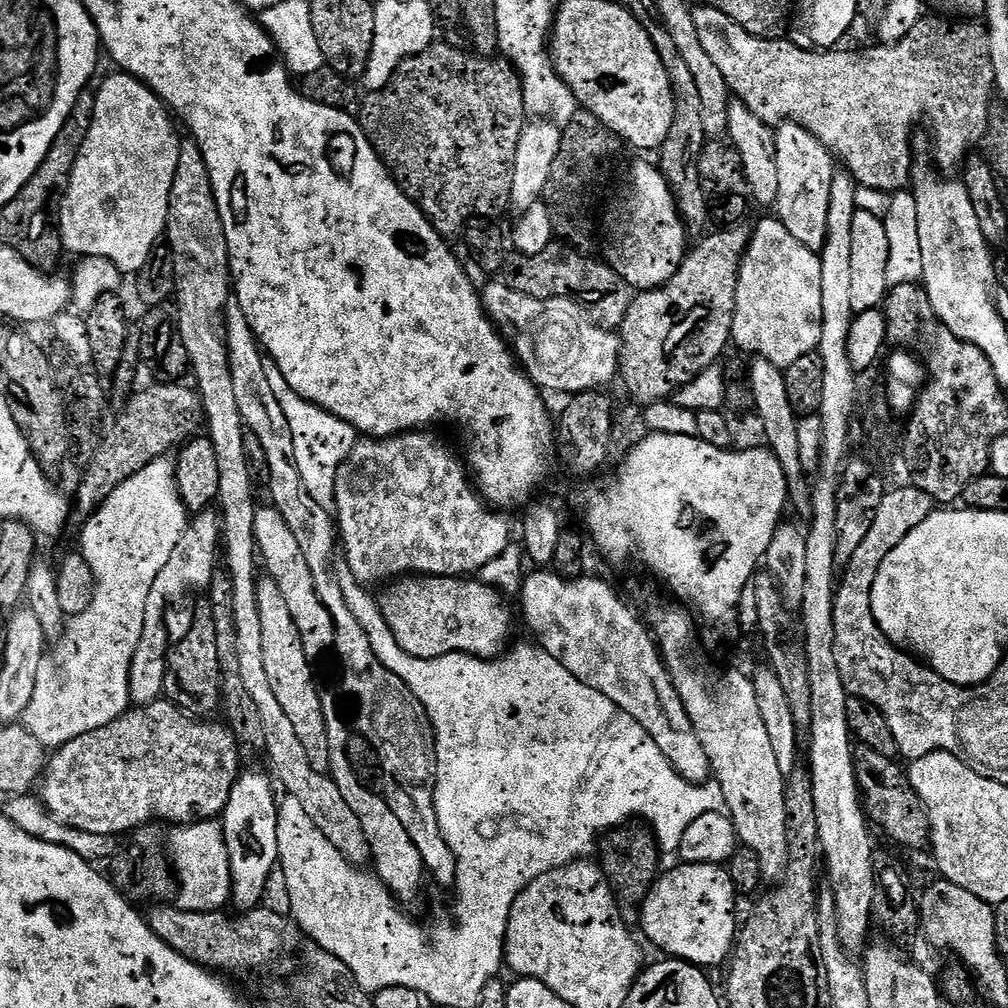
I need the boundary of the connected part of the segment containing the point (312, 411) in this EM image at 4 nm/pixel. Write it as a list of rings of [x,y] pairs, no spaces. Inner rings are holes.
[[[269,363],[267,370],[270,386],[274,386],[274,394],[283,406],[291,434],[296,438],[296,465],[298,474],[304,483],[304,489],[321,504],[335,505],[336,477],[348,456],[351,455],[353,448],[359,443],[360,434],[345,420],[337,418],[309,400],[302,399],[286,382],[282,370],[278,370],[276,364]]]

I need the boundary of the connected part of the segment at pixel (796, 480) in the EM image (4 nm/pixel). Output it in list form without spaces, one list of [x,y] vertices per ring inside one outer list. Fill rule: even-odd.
[[[761,358],[753,359],[753,364],[750,364],[750,371],[747,373],[746,379],[752,386],[752,393],[754,394],[754,402],[756,403],[754,412],[755,415],[760,415],[760,424],[764,427],[764,436],[767,447],[774,453],[780,462],[782,462],[782,468],[786,474],[786,480],[788,482],[788,494],[793,505],[804,504],[804,506],[811,505],[812,502],[812,484],[808,476],[804,473],[806,468],[806,462],[802,458],[800,453],[800,447],[798,446],[798,413],[792,409],[792,403],[790,402],[790,394],[786,394],[786,382],[784,381],[784,374],[782,369],[778,366],[774,366],[768,360]]]

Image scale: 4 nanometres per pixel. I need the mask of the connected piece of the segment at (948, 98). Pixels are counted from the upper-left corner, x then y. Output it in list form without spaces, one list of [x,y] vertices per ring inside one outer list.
[[[697,6],[692,8],[694,26],[698,30],[698,39],[702,41],[702,50],[706,50],[706,54],[710,54],[710,59],[714,61],[714,66],[718,66],[718,70],[722,70],[722,78],[726,78],[729,93],[735,99],[741,100],[750,110],[750,114],[762,118],[762,122],[769,126],[779,126],[789,122],[801,124],[814,138],[818,138],[818,142],[824,144],[825,148],[832,153],[839,163],[840,160],[844,163],[841,165],[852,175],[859,187],[873,188],[887,194],[895,194],[909,187],[914,171],[914,165],[912,165],[912,131],[915,130],[916,123],[920,119],[928,120],[929,126],[932,127],[932,136],[936,139],[936,160],[941,164],[939,167],[941,169],[957,167],[956,169],[959,169],[969,159],[970,153],[968,151],[978,147],[979,144],[981,147],[985,143],[988,135],[988,118],[994,111],[992,96],[994,98],[996,92],[996,79],[994,78],[994,62],[990,62],[990,42],[988,41],[987,27],[983,23],[973,22],[968,18],[949,18],[943,14],[928,15],[920,19],[914,26],[914,30],[910,30],[910,34],[906,34],[906,38],[902,38],[899,44],[875,46],[876,48],[870,49],[869,52],[840,52],[841,50],[799,48],[788,38],[764,40],[762,37],[755,37],[754,34],[748,33],[742,25],[728,17],[722,10]]]

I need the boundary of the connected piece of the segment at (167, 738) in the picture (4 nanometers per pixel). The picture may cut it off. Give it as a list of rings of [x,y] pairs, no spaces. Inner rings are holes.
[[[167,698],[155,700],[154,703],[147,706],[136,706],[131,710],[122,713],[114,722],[110,722],[106,726],[102,726],[98,730],[90,730],[86,734],[82,734],[78,738],[74,738],[69,744],[63,744],[59,750],[53,751],[50,761],[47,763],[46,775],[42,780],[44,786],[44,796],[42,795],[42,803],[56,820],[61,820],[69,828],[77,828],[83,832],[90,834],[98,834],[109,838],[116,838],[119,832],[123,834],[131,833],[137,828],[143,828],[149,822],[160,822],[156,820],[173,820],[173,825],[190,824],[197,820],[210,820],[219,817],[224,811],[224,807],[228,805],[230,792],[236,785],[236,777],[242,771],[240,765],[241,745],[238,743],[238,737],[231,727],[220,724],[208,724],[207,719],[197,718],[179,708],[177,704],[173,704]]]

